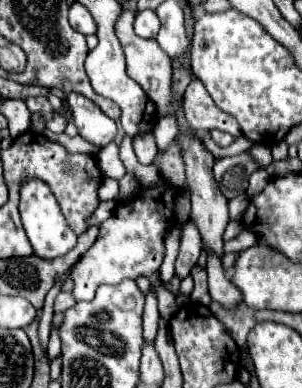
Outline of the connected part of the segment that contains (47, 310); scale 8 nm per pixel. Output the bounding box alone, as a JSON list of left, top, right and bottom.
[38,276,67,351]

